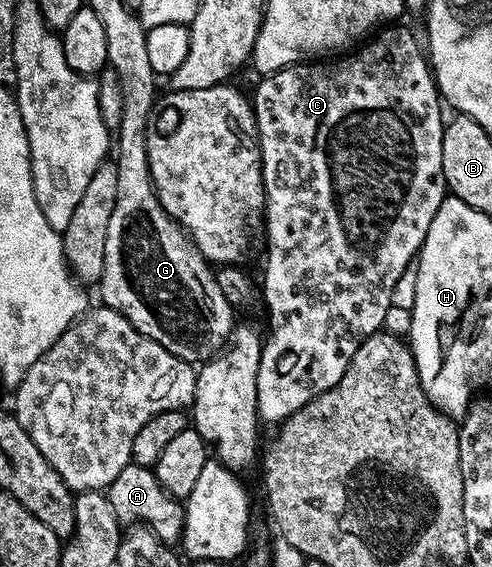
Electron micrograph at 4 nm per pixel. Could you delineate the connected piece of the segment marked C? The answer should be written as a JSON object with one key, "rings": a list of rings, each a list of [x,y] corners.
{"rings":[[[402,27],[396,28],[395,31],[386,30],[390,29],[379,30],[373,38],[363,42],[353,53],[346,53],[329,61],[296,63],[292,67],[273,71],[261,80],[262,84],[255,89],[254,95],[252,94],[254,120],[258,123],[258,147],[262,150],[263,183],[266,186],[264,212],[266,268],[262,271],[260,299],[266,302],[266,311],[270,314],[270,332],[265,332],[264,335],[260,369],[256,381],[258,418],[263,424],[281,425],[289,415],[308,405],[308,401],[332,389],[332,385],[336,385],[336,381],[344,377],[356,349],[360,349],[360,345],[367,337],[383,330],[385,323],[382,322],[390,311],[390,298],[393,297],[402,274],[406,270],[407,272],[411,270],[418,250],[422,247],[424,237],[428,233],[428,225],[432,225],[432,217],[436,217],[436,209],[440,209],[448,194],[442,168],[444,103],[438,94],[434,72],[424,54],[420,39],[418,44],[417,37]]]}

